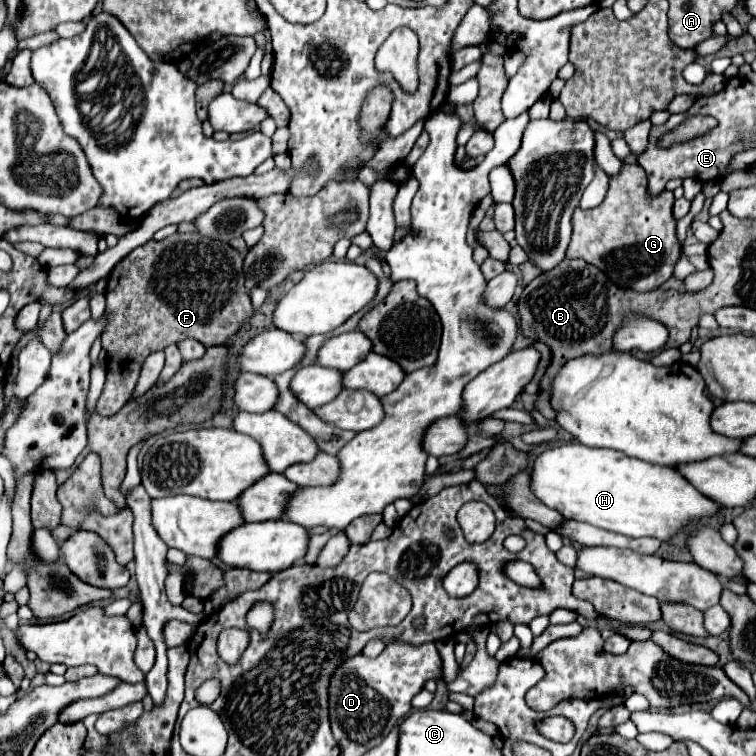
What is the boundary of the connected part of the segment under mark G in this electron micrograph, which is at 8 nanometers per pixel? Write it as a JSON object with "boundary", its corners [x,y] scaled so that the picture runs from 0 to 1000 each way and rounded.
{"boundary":[[[825,216],[823,226],[815,234],[807,234],[804,258],[791,274],[759,279],[759,306],[749,329],[749,343],[772,343],[796,356],[812,377],[839,382],[841,388],[870,382],[889,366],[892,351],[899,343],[899,319],[894,313],[889,271],[889,253],[876,253],[870,261],[860,261],[849,221]]]}

